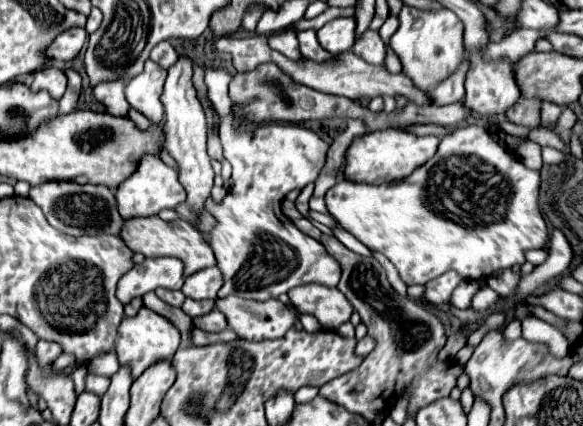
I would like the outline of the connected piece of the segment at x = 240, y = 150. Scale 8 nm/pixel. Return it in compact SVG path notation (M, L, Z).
M206 69L208 97L220 117L218 131L224 157L234 171L234 185L228 195L220 203L209 197L204 205L204 211L216 219L216 227L208 233L208 239L216 253L218 269L224 275L218 297L238 295L244 299L266 301L306 283L334 289L340 281L340 263L320 241L304 235L300 229L290 233L282 213L284 197L292 189L306 187L320 175L320 169L326 163L328 145L312 129L292 123L266 123L250 131L236 127L236 117L228 103L230 79L232 77L222 69Z

